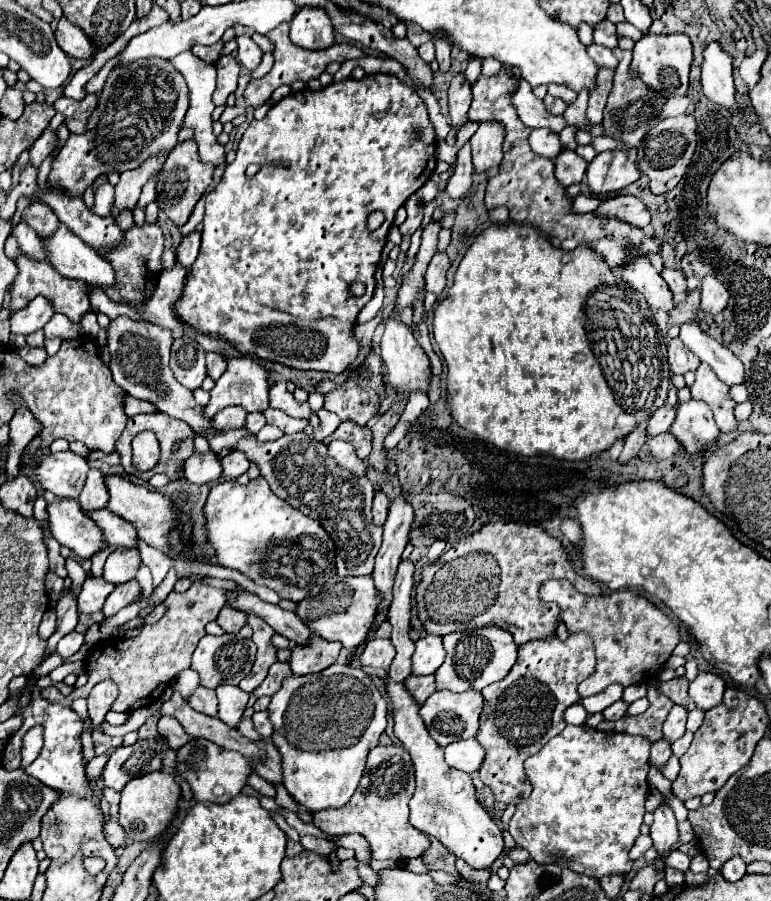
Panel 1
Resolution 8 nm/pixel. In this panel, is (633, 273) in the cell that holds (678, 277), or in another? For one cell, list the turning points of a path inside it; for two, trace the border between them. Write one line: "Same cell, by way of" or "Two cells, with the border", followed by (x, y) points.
Two cells, with the border (661, 273), (661, 276), (664, 278), (664, 281), (668, 284), (669, 290), (672, 291), (673, 296), (675, 298)

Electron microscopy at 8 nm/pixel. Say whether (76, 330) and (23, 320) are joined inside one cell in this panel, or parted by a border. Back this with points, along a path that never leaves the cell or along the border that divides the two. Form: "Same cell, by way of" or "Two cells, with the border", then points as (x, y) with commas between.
Two cells, with the border (43, 330), (44, 325), (47, 325), (48, 321), (57, 312)

